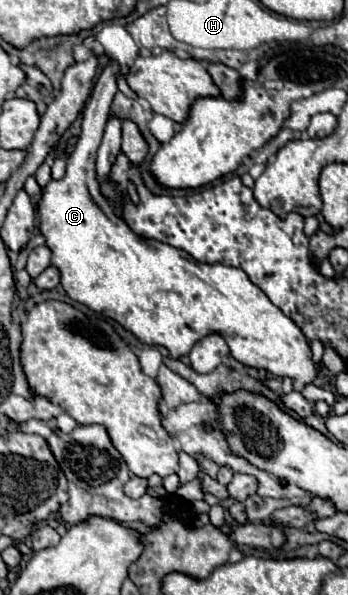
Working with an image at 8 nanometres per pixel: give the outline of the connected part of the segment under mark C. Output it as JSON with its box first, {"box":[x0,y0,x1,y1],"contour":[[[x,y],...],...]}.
{"box":[39,60,319,390],"contour":[[[111,60],[97,78],[93,94],[83,110],[83,132],[73,154],[69,156],[67,174],[61,180],[51,180],[45,186],[43,196],[39,200],[41,234],[47,238],[47,246],[53,252],[51,262],[61,272],[61,286],[65,288],[67,296],[71,300],[89,306],[95,312],[115,318],[127,330],[131,330],[141,342],[151,346],[165,346],[173,358],[189,354],[189,350],[199,338],[207,336],[209,332],[217,332],[227,336],[231,356],[241,364],[269,370],[273,376],[279,378],[289,376],[293,380],[295,390],[303,390],[307,384],[313,384],[313,380],[319,376],[319,370],[313,364],[311,346],[305,334],[247,278],[247,274],[241,268],[195,262],[183,250],[177,250],[169,244],[161,244],[157,240],[143,238],[135,234],[123,220],[117,220],[113,216],[113,212],[107,206],[109,204],[107,200],[103,200],[105,208],[101,210],[97,202],[91,198],[91,194],[99,194],[99,182],[95,178],[95,154],[109,118],[111,100],[117,92],[115,84],[117,70],[119,64]]]}

